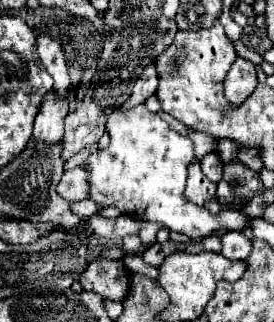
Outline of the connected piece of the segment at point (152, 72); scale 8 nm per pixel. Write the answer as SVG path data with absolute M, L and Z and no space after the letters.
M148 65L142 75L138 77L138 81L134 83L134 89L132 89L132 95L130 99L122 105L122 109L132 109L134 105L140 105L144 103L150 95L156 93L156 87L158 87L158 73L156 73L156 65Z

